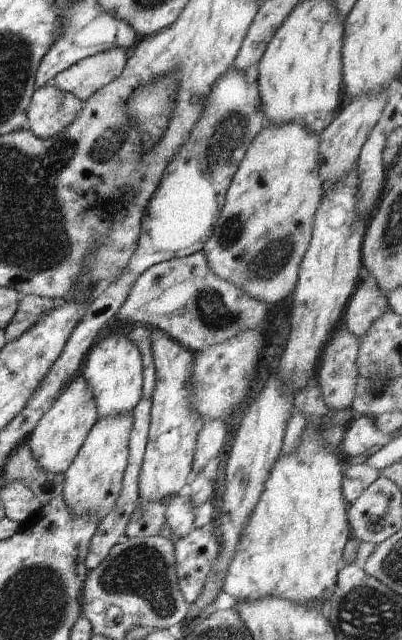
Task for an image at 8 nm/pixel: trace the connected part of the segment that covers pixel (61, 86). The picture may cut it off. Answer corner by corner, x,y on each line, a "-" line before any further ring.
119,47
91,55
60,72
53,82
59,90
70,92
84,103
90,96
119,78
128,56

